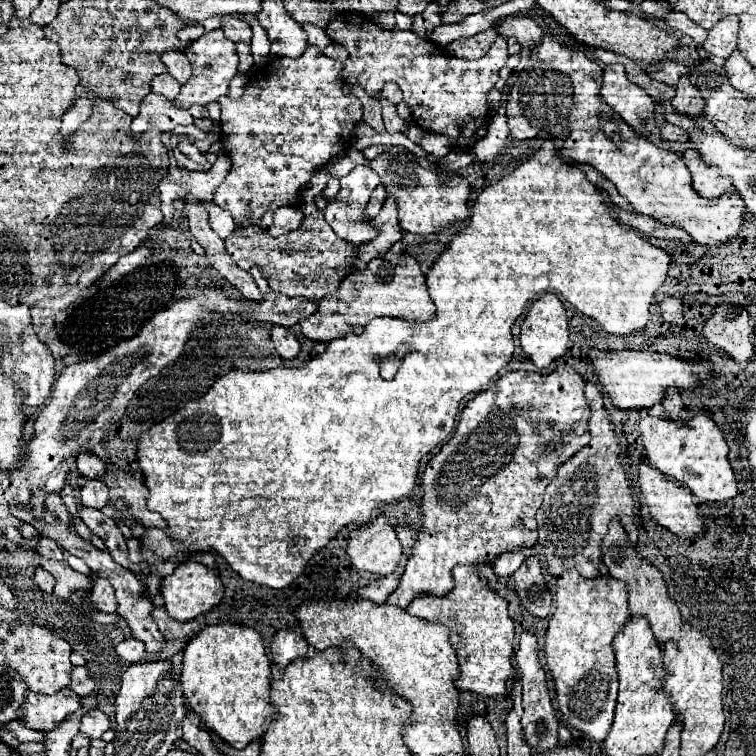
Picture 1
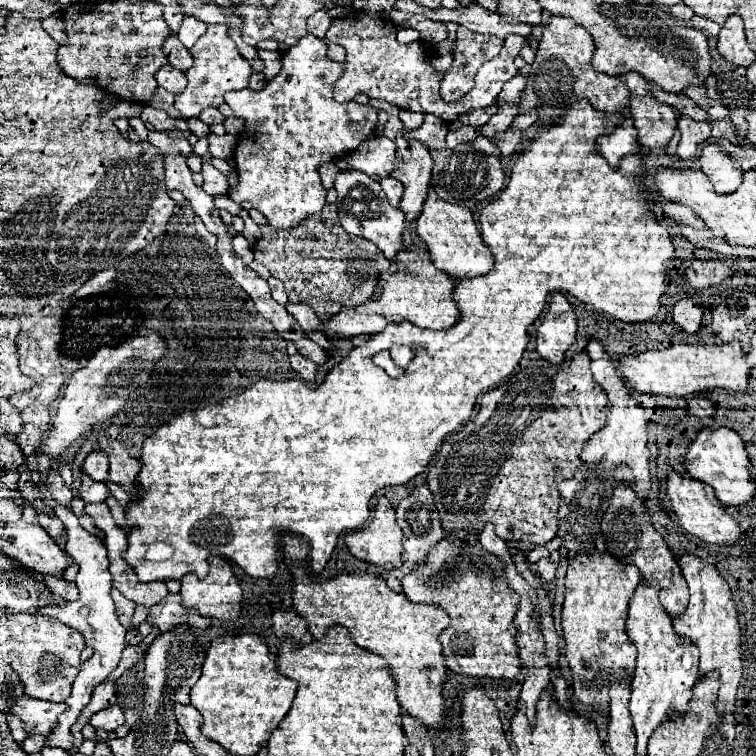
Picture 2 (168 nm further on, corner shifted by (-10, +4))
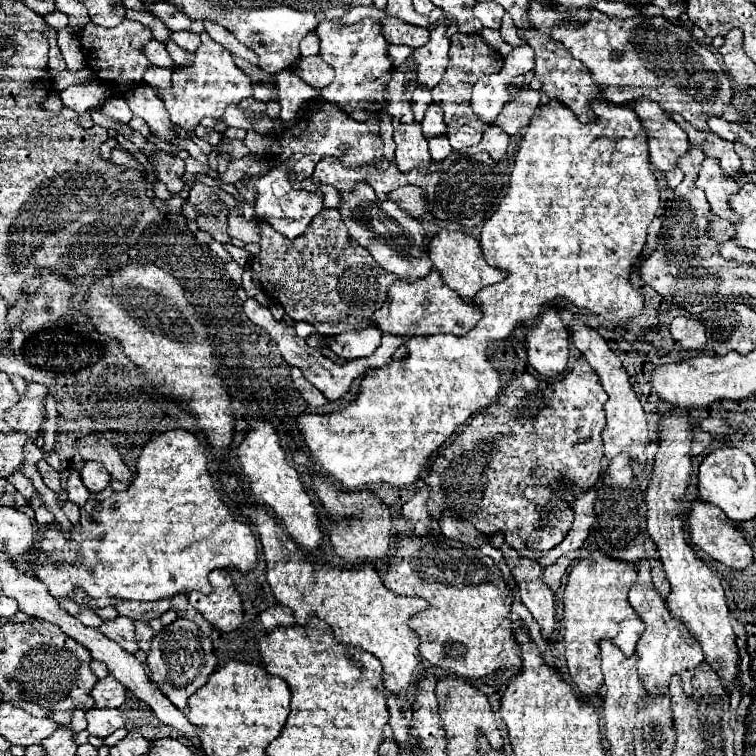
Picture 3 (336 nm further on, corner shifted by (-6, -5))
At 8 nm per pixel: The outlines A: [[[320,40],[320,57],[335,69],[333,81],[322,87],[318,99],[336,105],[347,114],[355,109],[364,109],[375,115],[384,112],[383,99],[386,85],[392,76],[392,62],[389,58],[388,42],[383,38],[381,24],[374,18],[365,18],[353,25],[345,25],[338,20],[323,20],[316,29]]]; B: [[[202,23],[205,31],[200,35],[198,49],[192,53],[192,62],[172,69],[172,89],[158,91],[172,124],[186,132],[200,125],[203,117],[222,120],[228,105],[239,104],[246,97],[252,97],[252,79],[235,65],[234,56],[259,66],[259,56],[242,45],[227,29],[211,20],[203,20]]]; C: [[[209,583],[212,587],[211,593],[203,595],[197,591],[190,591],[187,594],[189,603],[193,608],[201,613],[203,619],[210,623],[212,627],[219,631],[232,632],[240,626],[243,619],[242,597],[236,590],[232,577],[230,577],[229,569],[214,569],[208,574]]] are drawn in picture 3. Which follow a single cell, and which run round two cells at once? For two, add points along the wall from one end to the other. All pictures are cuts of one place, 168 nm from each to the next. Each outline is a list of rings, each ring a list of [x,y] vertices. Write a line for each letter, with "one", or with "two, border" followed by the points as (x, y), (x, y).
A: one
B: two, border (205, 30), (219, 42), (234, 55)
C: one

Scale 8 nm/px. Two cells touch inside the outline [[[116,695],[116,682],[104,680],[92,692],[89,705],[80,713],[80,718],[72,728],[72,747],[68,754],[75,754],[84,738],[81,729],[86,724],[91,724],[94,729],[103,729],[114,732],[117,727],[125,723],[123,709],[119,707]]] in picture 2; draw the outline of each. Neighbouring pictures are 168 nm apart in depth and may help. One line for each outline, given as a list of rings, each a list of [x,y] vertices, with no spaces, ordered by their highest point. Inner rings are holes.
[[[104,680],[101,684],[97,685],[92,692],[91,701],[89,701],[89,705],[83,709],[82,713],[80,713],[80,718],[73,725],[72,728],[72,747],[68,749],[68,754],[75,754],[78,751],[79,746],[81,746],[84,738],[82,736],[81,729],[83,726],[88,724],[91,716],[93,714],[99,712],[99,710],[103,710],[117,703],[117,695],[116,695],[116,682],[113,680]]]
[[[115,703],[93,714],[88,723],[91,724],[94,729],[101,728],[107,732],[114,732],[117,727],[125,723],[123,709]]]

